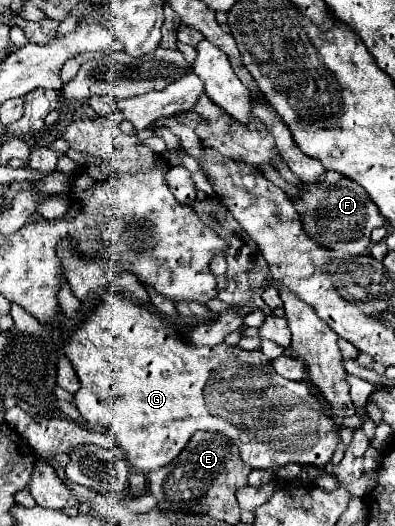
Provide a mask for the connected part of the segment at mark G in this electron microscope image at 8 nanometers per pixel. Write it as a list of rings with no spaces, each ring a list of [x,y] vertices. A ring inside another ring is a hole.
[[[107,295],[63,347],[81,381],[81,389],[75,393],[75,407],[85,421],[113,433],[125,459],[135,469],[149,473],[171,463],[199,427],[225,429],[221,433],[235,443],[241,461],[253,469],[279,471],[285,463],[325,465],[331,461],[337,447],[337,423],[327,415],[305,381],[289,381],[277,375],[261,351],[243,351],[225,343],[191,349],[183,340],[182,334],[173,326],[163,325],[151,309],[139,307],[139,303],[123,299],[123,295]],[[199,419],[205,419],[205,425],[199,425]]]

